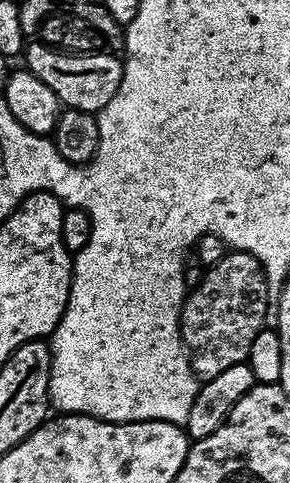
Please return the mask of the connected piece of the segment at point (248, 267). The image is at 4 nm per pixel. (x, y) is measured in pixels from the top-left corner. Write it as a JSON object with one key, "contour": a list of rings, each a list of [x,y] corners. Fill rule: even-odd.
{"contour":[[[237,250],[223,256],[219,264],[209,265],[199,284],[189,289],[180,313],[182,342],[192,357],[195,373],[199,377],[209,378],[228,370],[228,366],[249,361],[252,342],[256,334],[264,330],[265,324],[262,323],[266,320],[266,292],[268,293],[268,281],[262,263],[256,256]]]}

